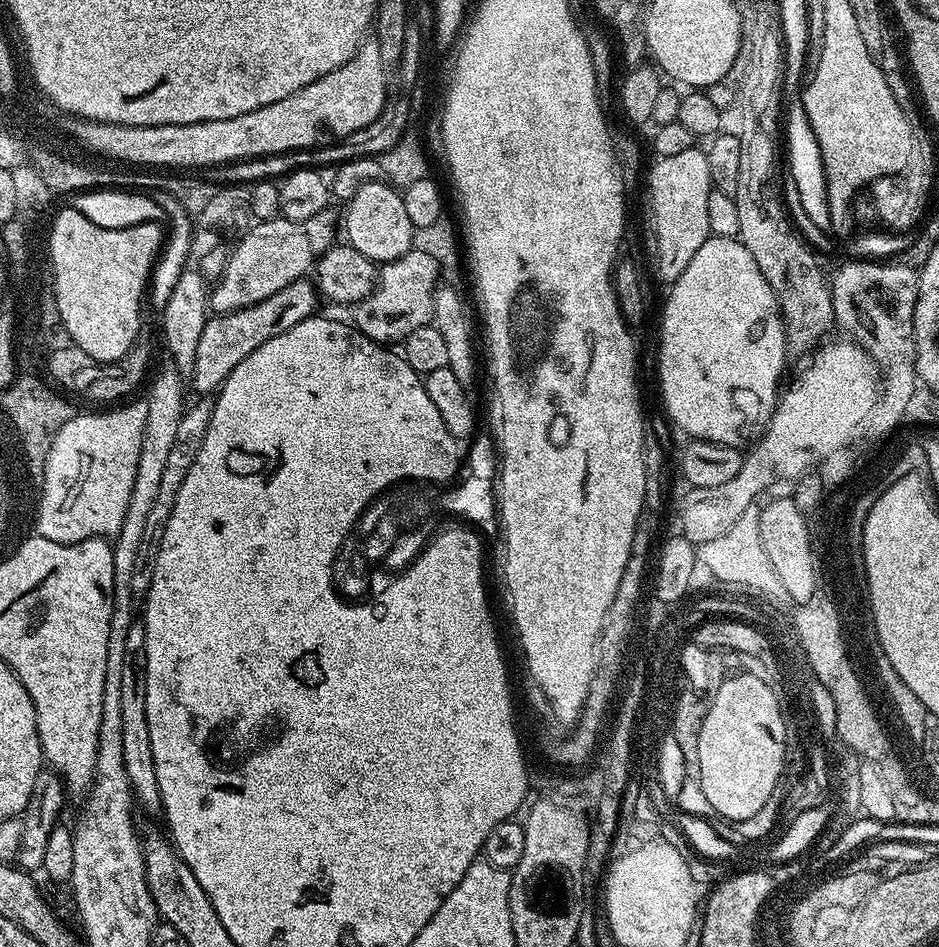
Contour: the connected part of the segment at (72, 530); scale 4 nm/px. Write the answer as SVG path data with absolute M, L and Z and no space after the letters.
M147 403L116 406L113 412L86 411L84 418L74 418L73 424L58 432L56 448L50 450L48 460L49 485L42 492L40 528L48 531L60 544L74 544L77 540L95 540L115 537L126 517L138 471L139 452L142 450L144 427L147 420Z

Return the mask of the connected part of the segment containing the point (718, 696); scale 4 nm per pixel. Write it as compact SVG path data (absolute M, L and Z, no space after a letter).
M751 674L744 678L724 679L720 688L710 696L708 712L702 722L698 739L697 764L704 764L703 792L708 792L708 800L728 812L728 816L748 816L764 804L764 796L772 792L772 780L780 772L780 740L783 727L778 722L777 698L759 675Z

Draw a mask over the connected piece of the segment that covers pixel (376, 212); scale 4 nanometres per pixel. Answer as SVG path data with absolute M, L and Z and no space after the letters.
M372 181L362 185L347 201L348 217L344 216L342 220L343 227L348 227L347 243L380 266L411 252L414 247L412 239L418 236L417 229L410 222L410 214L406 214L403 195L395 191L397 189L388 182Z

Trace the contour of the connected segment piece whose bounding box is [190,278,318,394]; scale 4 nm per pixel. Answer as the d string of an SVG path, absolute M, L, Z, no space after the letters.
M301 278L290 282L276 294L255 305L246 305L242 309L234 309L233 312L209 315L202 338L198 341L197 358L190 373L197 393L215 393L224 379L232 373L234 366L254 354L254 350L258 350L262 342L290 330L290 326L298 326L298 322L317 315L316 300L318 301L318 291L315 283L311 279Z

